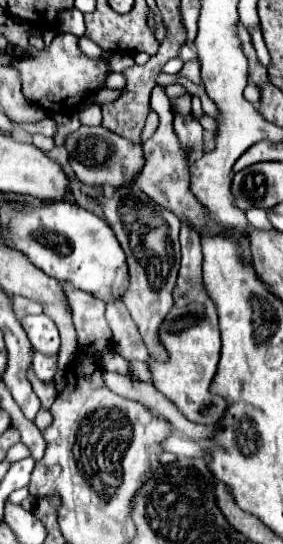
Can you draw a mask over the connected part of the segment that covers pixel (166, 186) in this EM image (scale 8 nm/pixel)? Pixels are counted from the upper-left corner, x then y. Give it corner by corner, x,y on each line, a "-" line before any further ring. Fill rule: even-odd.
156,86
152,90
152,96
150,96
150,104
152,104
152,110
160,116
160,124
158,124
158,130
154,132
152,138
148,138
144,144
142,144
142,150
144,150
144,156
146,156
146,162
142,166
142,170
138,172
138,176
134,178
134,184
144,192
148,194
156,204
164,206
164,208
170,208
178,218
184,218
188,220
190,224
196,224
198,232
204,234
204,232
212,232
214,226
208,222
206,214
204,214
204,208
200,208
198,200
194,198
194,194
190,192
190,174
188,174
188,156
186,152
180,148
178,140
176,140
176,134
172,130
172,110
170,110
170,100
168,96
164,94
164,88
162,86

